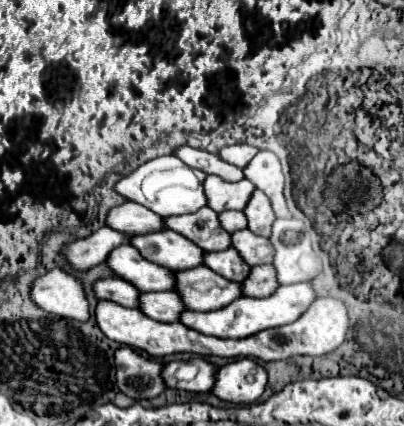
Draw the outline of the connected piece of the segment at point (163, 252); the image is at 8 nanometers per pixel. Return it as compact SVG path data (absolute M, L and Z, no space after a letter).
M170 230L134 236L132 246L138 248L146 260L168 266L172 270L190 270L194 266L202 266L202 258L206 256L206 252L198 250L194 242Z

